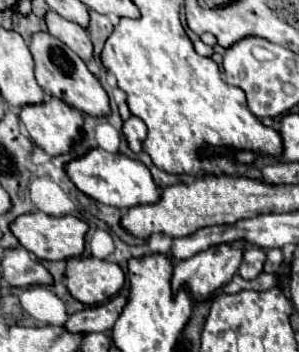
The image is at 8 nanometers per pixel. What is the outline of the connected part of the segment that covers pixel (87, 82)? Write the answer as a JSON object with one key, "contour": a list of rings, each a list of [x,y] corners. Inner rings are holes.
{"contour":[[[35,32],[31,36],[29,50],[35,60],[35,78],[47,96],[57,96],[57,98],[65,100],[67,104],[75,106],[77,110],[91,114],[91,116],[109,114],[107,92],[101,88],[99,80],[89,72],[85,62],[73,50],[69,50],[69,46],[65,46],[61,40],[53,38],[49,32]],[[53,48],[55,48],[55,54],[53,54]]]}

